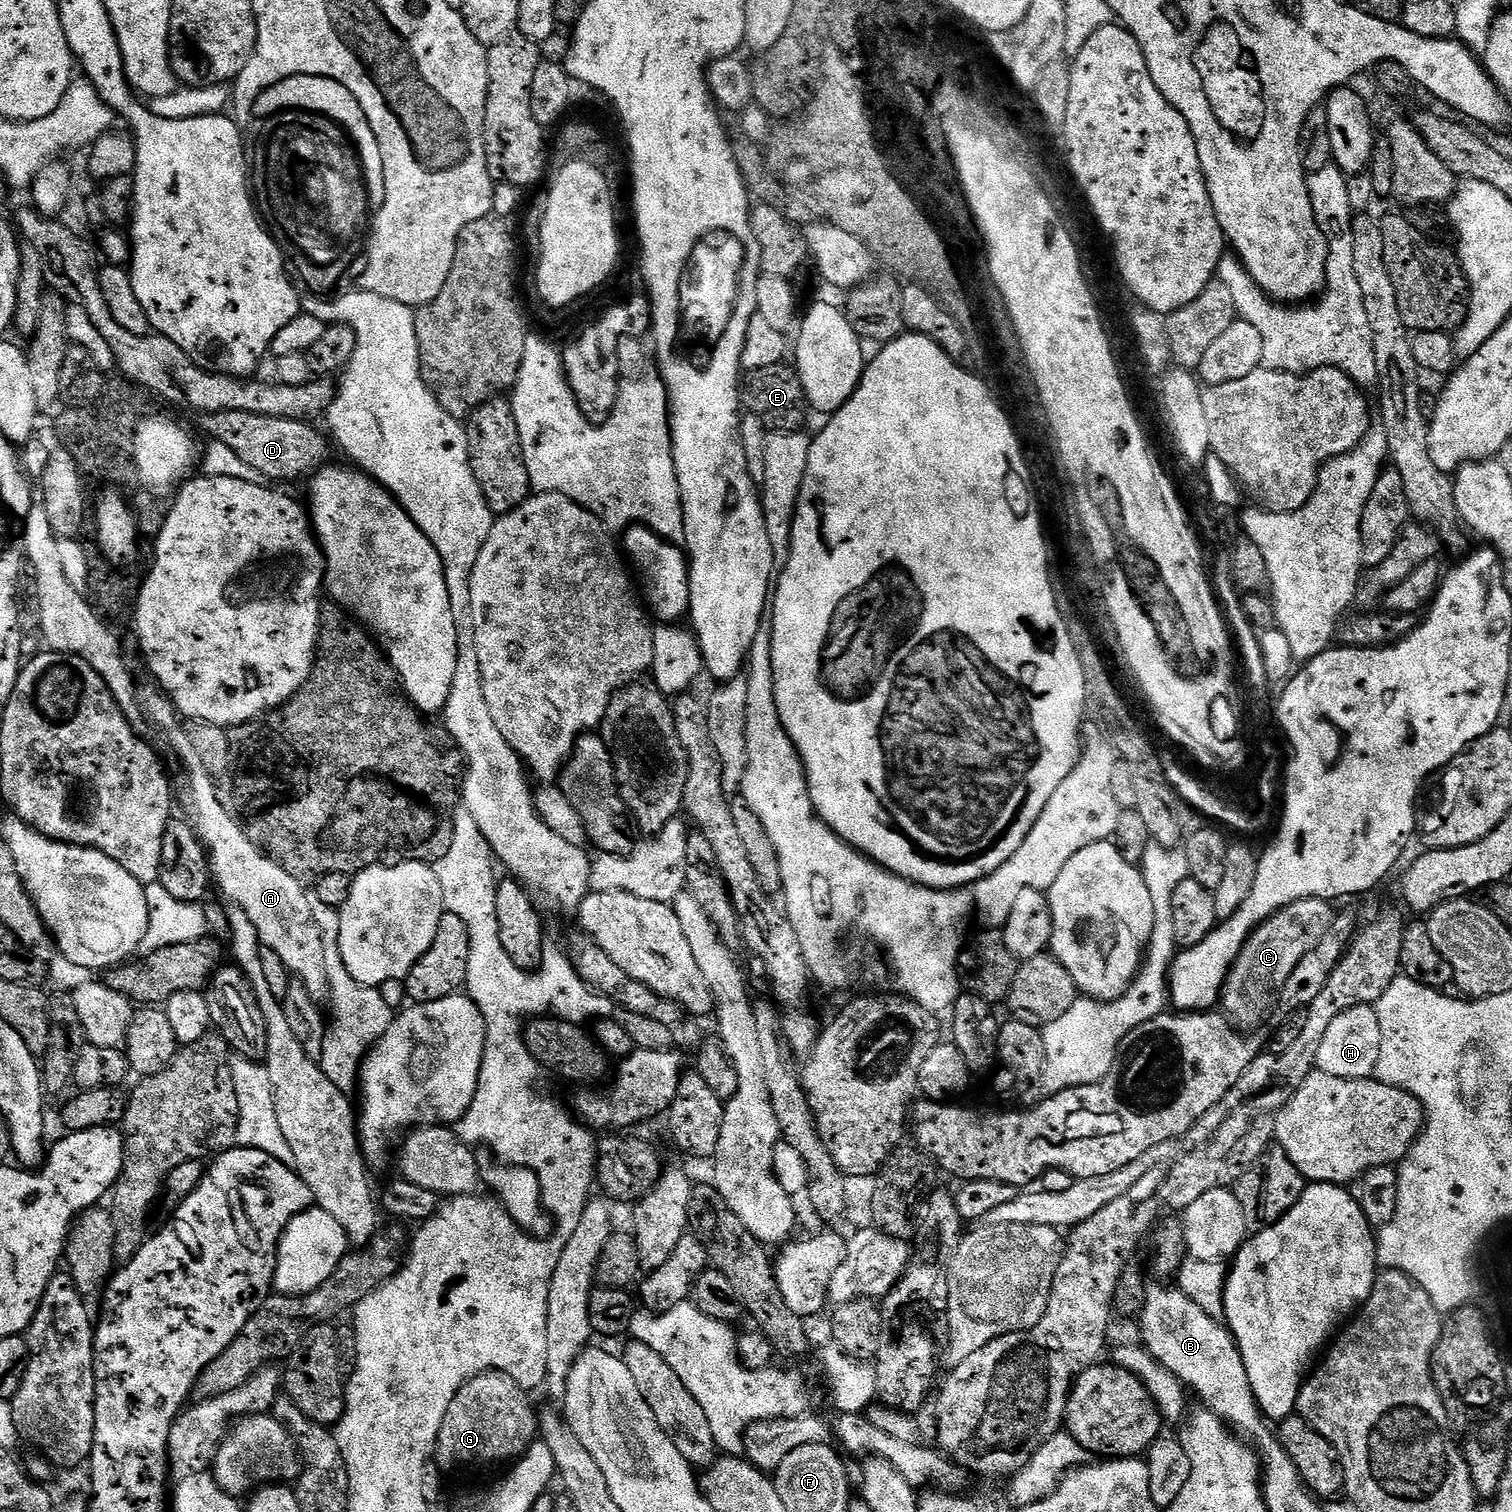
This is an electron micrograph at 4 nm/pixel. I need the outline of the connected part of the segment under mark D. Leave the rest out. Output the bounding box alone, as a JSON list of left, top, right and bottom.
[204,410,329,482]

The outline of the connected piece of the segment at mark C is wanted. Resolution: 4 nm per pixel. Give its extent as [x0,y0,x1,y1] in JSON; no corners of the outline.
[1219,900,1333,1030]

